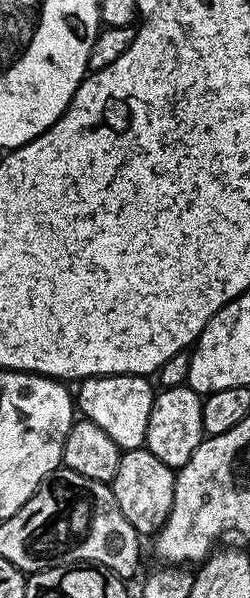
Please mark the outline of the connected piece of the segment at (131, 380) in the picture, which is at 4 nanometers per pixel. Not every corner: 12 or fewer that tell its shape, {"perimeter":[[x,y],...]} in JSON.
{"perimeter":[[80,379],[75,406],[123,452],[145,446],[154,383]]}

